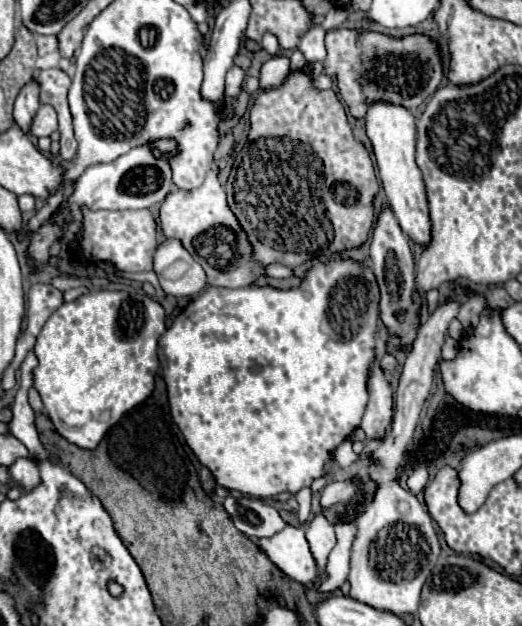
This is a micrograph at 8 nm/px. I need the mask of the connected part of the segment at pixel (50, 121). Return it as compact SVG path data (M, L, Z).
M40 105L36 117L34 117L34 123L32 123L32 129L30 129L30 135L34 137L44 137L44 135L50 135L58 129L58 121L56 121L56 111L52 105Z

